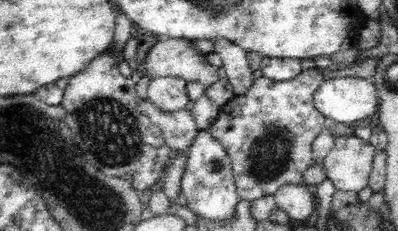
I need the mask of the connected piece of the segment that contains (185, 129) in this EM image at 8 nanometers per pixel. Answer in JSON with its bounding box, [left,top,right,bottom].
[138,98,197,153]

